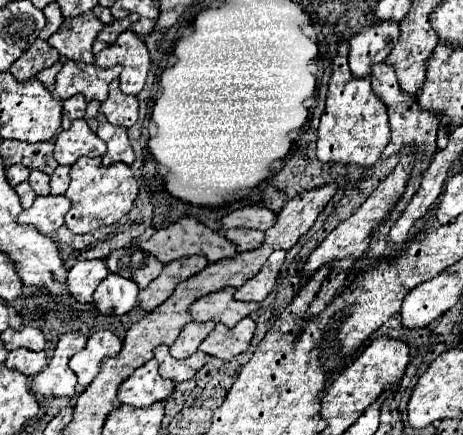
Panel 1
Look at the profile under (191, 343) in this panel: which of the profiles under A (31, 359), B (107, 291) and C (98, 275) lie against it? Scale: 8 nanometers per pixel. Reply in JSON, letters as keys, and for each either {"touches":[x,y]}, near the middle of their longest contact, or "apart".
{"A":"apart","B":"apart","C":"apart"}

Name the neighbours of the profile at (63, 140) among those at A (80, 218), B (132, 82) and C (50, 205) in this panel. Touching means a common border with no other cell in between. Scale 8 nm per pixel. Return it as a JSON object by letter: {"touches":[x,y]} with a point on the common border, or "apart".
{"A":{"touches":[83,156]},"B":"apart","C":"apart"}

